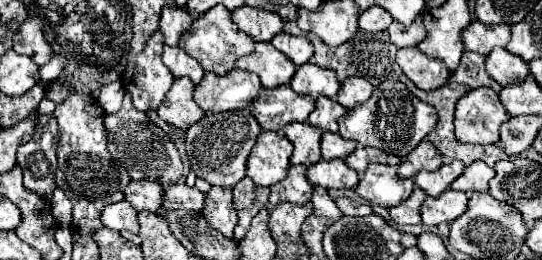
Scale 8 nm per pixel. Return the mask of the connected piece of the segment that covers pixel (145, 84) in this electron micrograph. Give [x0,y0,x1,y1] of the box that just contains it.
[123,31,173,111]

